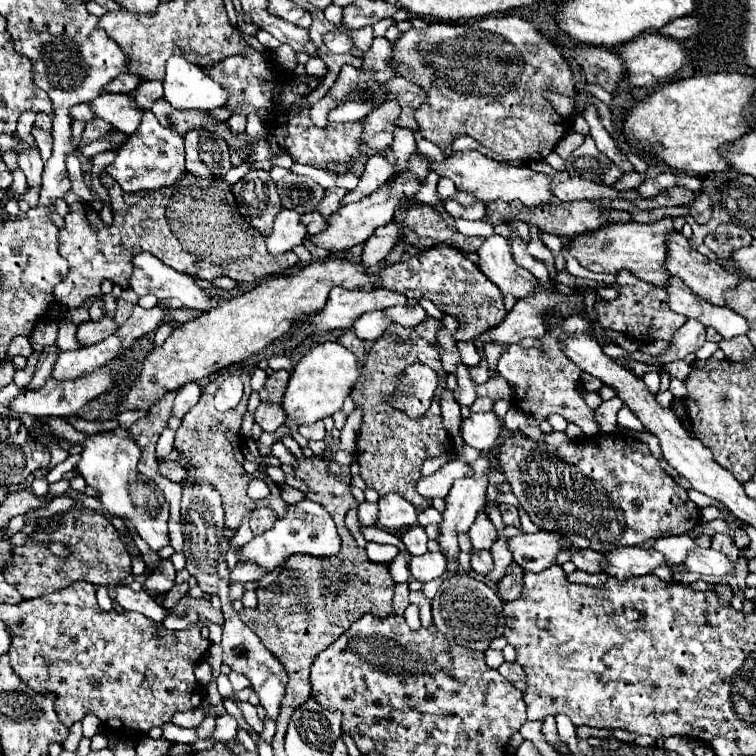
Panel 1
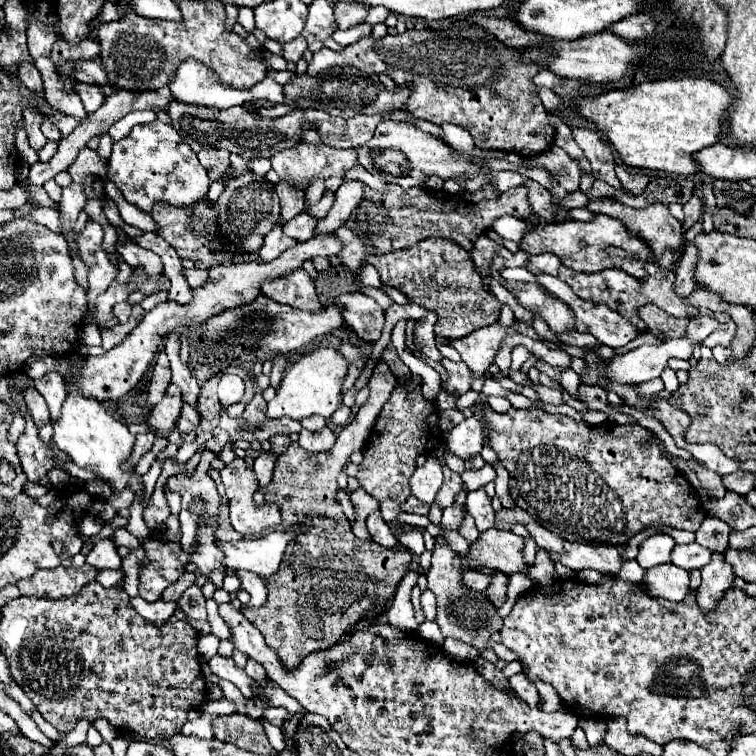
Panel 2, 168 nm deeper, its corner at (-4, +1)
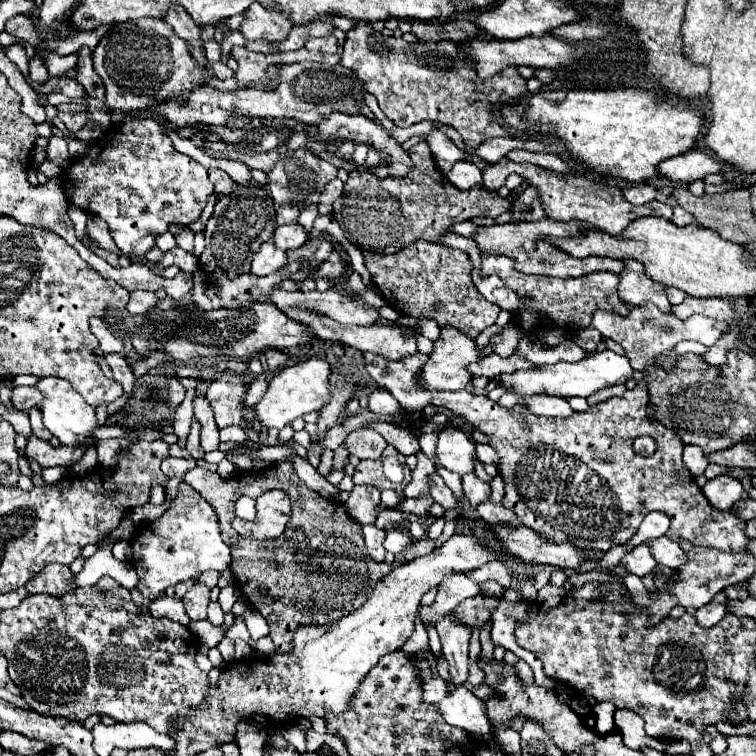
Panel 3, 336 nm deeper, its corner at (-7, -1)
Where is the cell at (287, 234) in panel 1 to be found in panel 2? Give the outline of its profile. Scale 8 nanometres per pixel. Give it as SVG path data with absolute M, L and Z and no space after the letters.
M274 226L270 230L270 234L264 238L264 246L258 250L258 260L260 262L270 262L274 258L278 258L284 250L292 248L296 244L294 238L288 238L284 232L282 232L282 226Z

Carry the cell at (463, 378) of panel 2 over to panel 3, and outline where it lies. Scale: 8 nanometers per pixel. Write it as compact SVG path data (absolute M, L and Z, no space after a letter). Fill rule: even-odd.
M365 354L365 368L381 388L395 396L403 410L423 410L427 404L435 404L453 410L473 424L473 428L487 434L489 444L501 458L505 482L503 506L511 508L525 526L545 538L553 542L569 540L587 550L607 552L633 538L643 518L651 510L659 510L671 518L667 536L673 542L685 538L697 546L709 546L721 552L747 548L745 520L709 506L709 500L689 470L683 468L681 438L663 424L649 422L645 380L637 382L633 390L627 390L625 396L613 396L587 412L577 412L571 418L547 418L529 412L525 406L508 410L491 398L471 394L469 390L429 390L421 382L421 370L427 360L427 354L415 354L401 362ZM641 434L657 442L651 458L643 458L633 450L633 440Z

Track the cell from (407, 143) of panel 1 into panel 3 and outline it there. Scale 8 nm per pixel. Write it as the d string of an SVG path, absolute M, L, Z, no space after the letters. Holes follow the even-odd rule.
M333 112L329 116L329 120L323 120L317 126L319 126L319 138L311 140L307 150L317 150L317 154L321 154L321 158L327 158L327 162L333 162L339 168L345 168L349 172L365 168L371 174L379 176L379 178L387 178L387 176L401 176L403 178L413 168L409 152L403 150L403 146L387 130L383 130L377 124L373 124L365 116L359 116L359 114L357 116L349 116L349 114ZM367 150L375 150L383 158L367 160Z

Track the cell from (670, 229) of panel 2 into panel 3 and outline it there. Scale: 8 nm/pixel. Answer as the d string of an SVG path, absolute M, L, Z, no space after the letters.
M507 158L499 160L497 164L489 164L483 170L483 186L487 190L497 190L497 188L503 186L505 178L509 174L513 174L513 172L527 178L531 184L535 184L539 188L547 218L553 218L553 220L559 220L559 222L581 220L581 222L587 222L587 224L595 226L601 232L607 232L607 234L615 236L615 234L623 234L621 230L625 230L633 220L641 218L641 216L659 216L659 218L667 218L667 220L673 218L671 206L665 206L663 202L651 200L651 202L647 202L643 206L635 206L635 204L625 200L623 192L617 186L607 186L605 182L589 180L585 176L579 176L579 178L563 176L563 174L557 174L557 172L553 172L549 168L535 166L535 164L515 164L511 160L507 160Z

